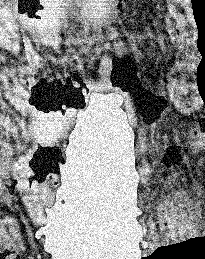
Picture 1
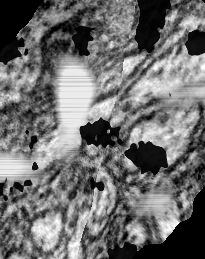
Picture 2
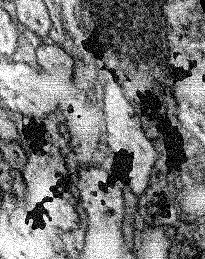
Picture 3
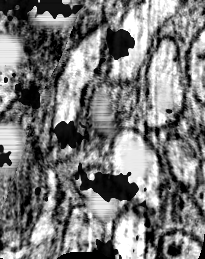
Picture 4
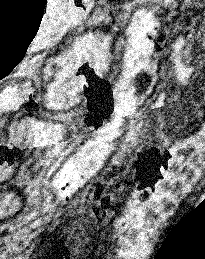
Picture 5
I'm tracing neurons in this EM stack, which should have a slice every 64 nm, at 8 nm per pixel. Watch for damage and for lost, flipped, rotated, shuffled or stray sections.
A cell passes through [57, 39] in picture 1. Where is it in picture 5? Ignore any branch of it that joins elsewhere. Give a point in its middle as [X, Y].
[2, 207]

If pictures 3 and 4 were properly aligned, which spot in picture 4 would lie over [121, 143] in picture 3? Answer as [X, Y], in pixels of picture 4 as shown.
[85, 70]

